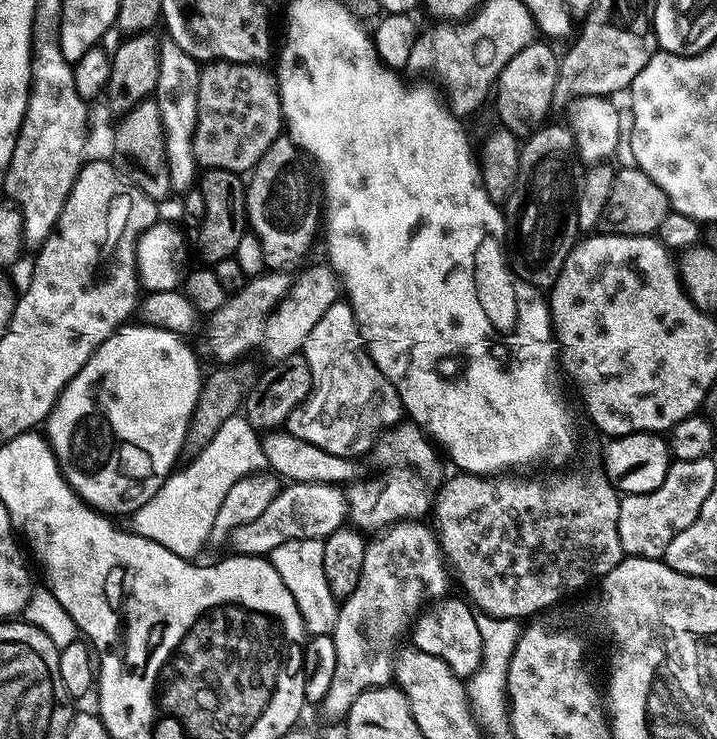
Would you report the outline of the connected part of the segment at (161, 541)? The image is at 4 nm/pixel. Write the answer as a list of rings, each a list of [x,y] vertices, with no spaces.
[[[237,414],[226,418],[222,426],[218,426],[218,434],[210,438],[210,442],[198,453],[191,457],[192,461],[179,470],[173,471],[172,475],[165,480],[164,484],[137,512],[131,513],[131,531],[142,538],[150,538],[150,542],[158,542],[158,546],[166,546],[174,554],[185,558],[196,558],[203,550],[204,544],[209,543],[208,535],[214,526],[214,518],[218,515],[218,506],[222,506],[222,498],[230,494],[230,488],[239,480],[253,474],[260,474],[268,468],[264,457],[264,446],[258,437],[257,429],[250,426],[243,415]]]

